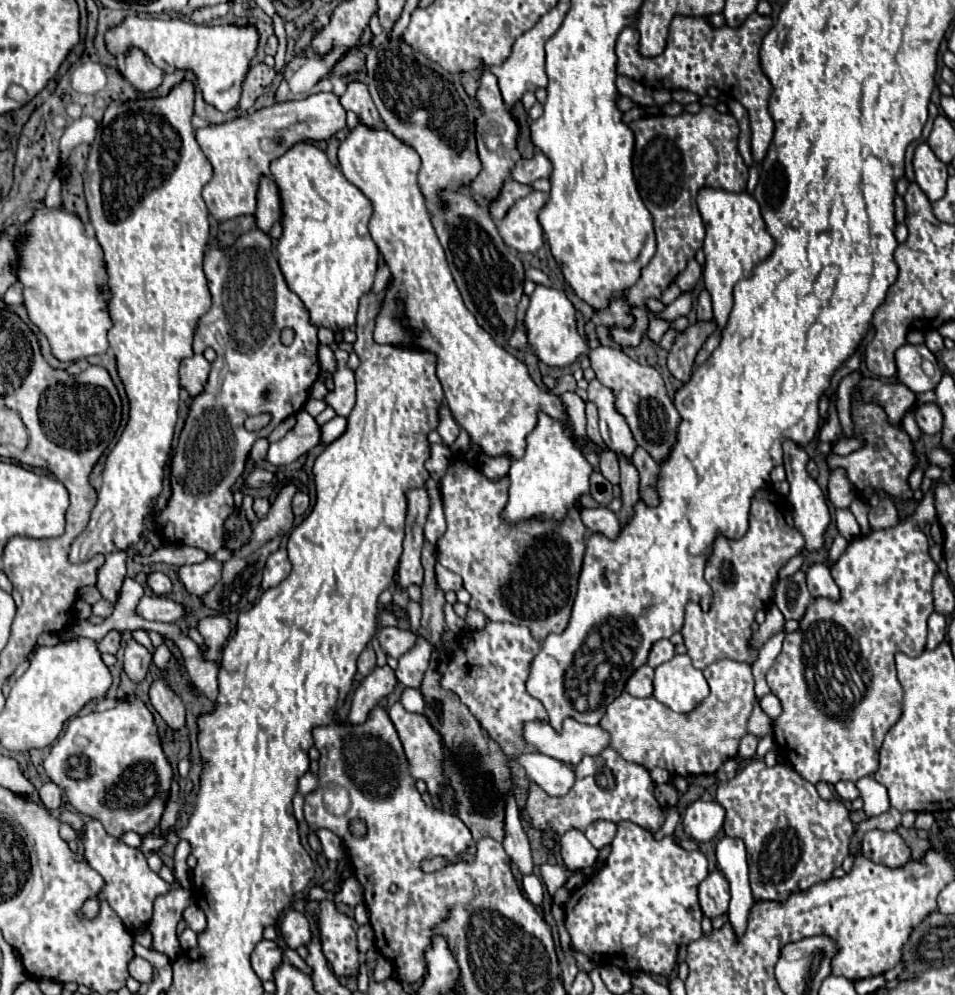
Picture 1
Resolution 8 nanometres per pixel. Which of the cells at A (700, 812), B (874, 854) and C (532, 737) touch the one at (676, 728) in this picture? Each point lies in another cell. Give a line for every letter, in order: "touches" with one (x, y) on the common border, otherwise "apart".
A: apart
B: apart
C: touches (607, 732)

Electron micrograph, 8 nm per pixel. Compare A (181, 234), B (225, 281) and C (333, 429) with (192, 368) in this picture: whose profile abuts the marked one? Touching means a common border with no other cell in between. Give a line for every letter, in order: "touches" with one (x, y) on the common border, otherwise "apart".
A: touches (179, 367)
B: touches (205, 383)
C: apart

